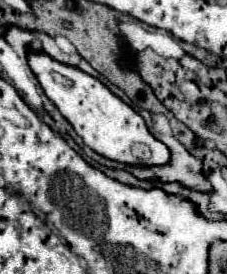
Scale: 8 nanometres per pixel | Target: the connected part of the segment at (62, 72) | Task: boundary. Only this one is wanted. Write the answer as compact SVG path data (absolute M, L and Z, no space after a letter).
M27 51L27 61L45 95L93 151L107 159L131 165L163 165L169 161L169 149L149 133L143 117L113 95L99 79L73 65L59 63L43 51Z

